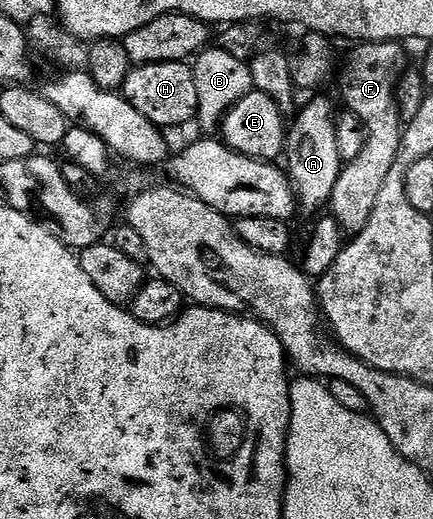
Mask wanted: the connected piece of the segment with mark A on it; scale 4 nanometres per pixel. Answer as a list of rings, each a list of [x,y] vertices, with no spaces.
[[[315,94],[311,97],[312,100],[307,105],[300,107],[298,111],[294,113],[293,118],[290,121],[287,129],[287,147],[285,149],[285,171],[287,177],[291,179],[291,185],[295,190],[295,199],[298,200],[298,207],[304,212],[318,213],[319,207],[326,205],[331,199],[333,194],[333,186],[337,186],[337,178],[341,174],[343,169],[344,160],[341,158],[341,154],[337,150],[337,126],[335,121],[337,119],[337,107],[327,96],[317,96],[321,94]]]

